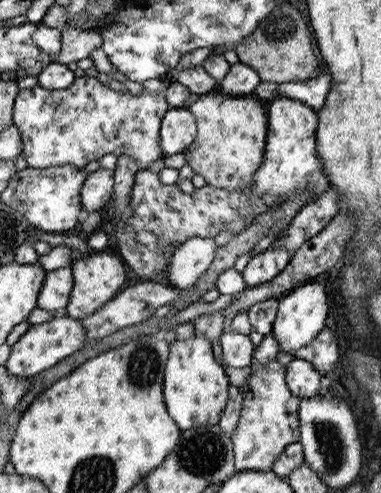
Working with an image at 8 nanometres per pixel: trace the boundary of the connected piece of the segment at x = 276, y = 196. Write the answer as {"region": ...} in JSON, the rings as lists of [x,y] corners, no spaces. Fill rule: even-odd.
{"region":[[[278,96],[268,102],[267,108],[269,136],[266,138],[263,162],[252,176],[252,185],[242,191],[228,191],[206,185],[188,194],[181,191],[176,183],[161,183],[159,173],[137,171],[128,209],[118,218],[115,226],[119,254],[141,281],[157,281],[166,264],[163,251],[167,247],[179,247],[195,237],[215,238],[222,230],[241,232],[246,220],[253,222],[261,212],[279,206],[291,196],[308,192],[308,202],[311,202],[330,188],[327,174],[323,174],[316,153],[318,112],[299,101]]]}

